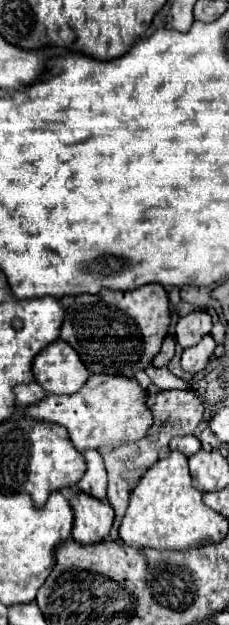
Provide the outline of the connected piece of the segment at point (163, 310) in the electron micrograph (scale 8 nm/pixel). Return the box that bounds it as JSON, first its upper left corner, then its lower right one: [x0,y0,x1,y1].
[61,284,171,378]

